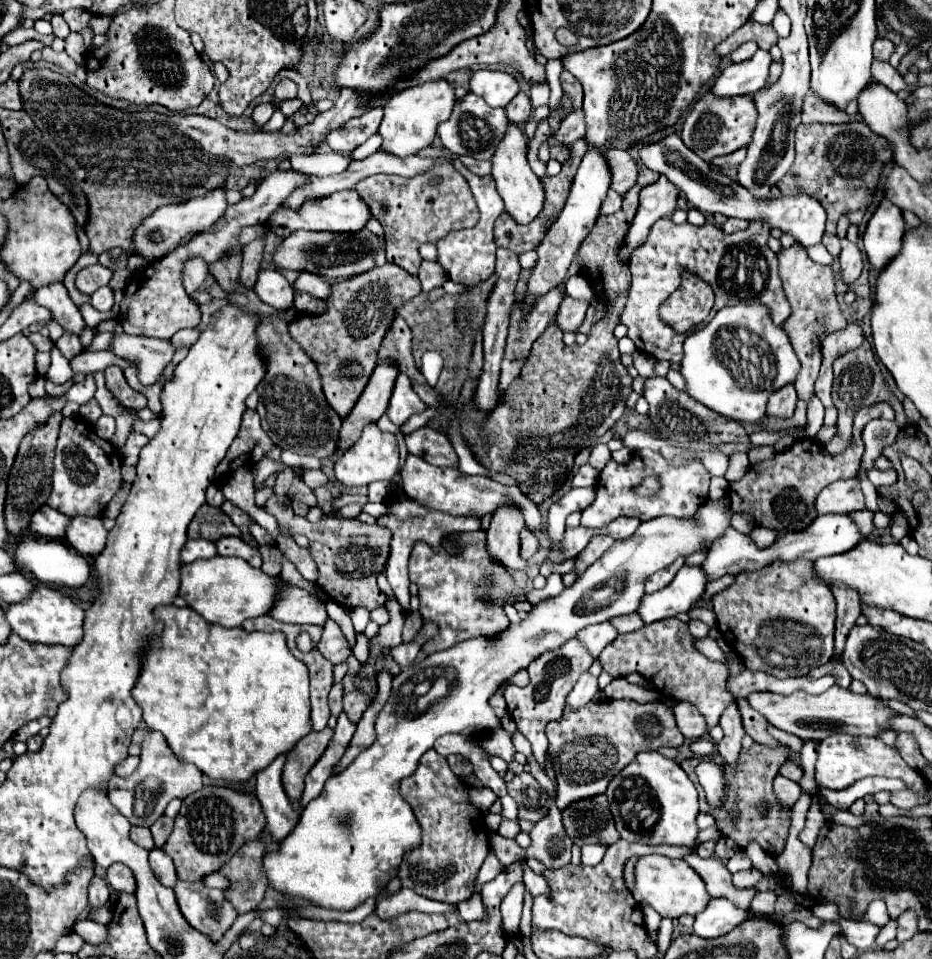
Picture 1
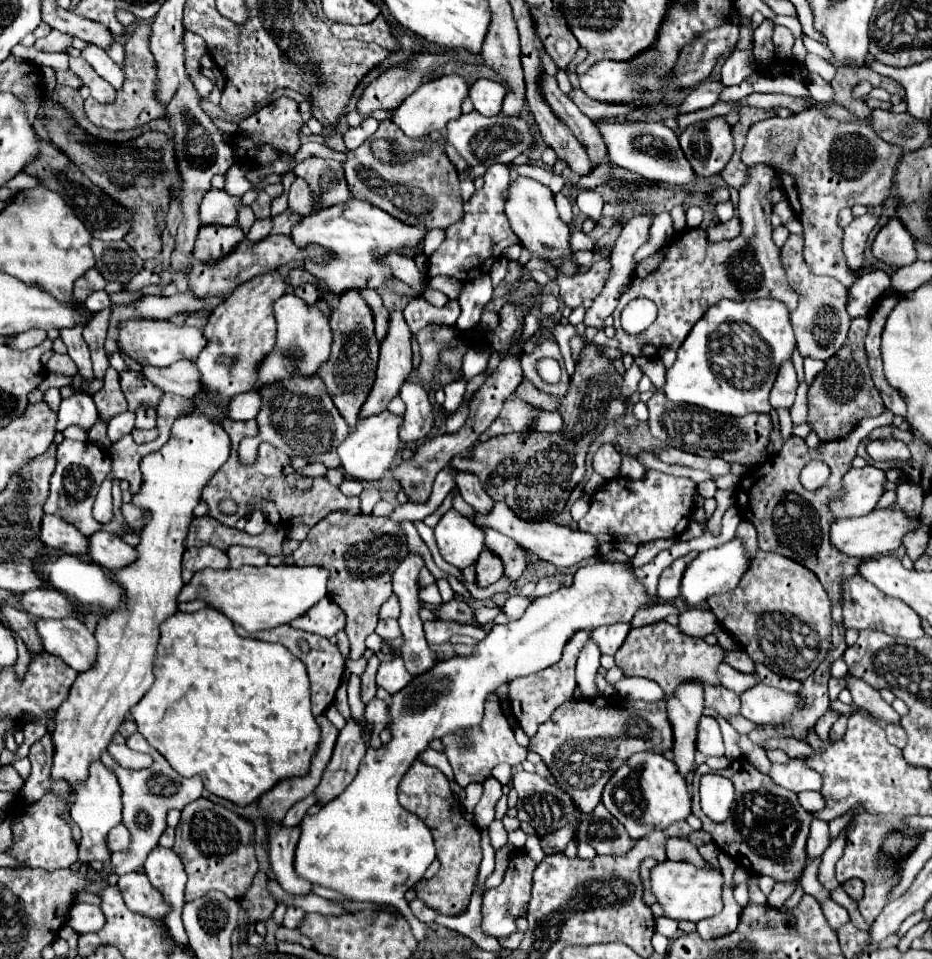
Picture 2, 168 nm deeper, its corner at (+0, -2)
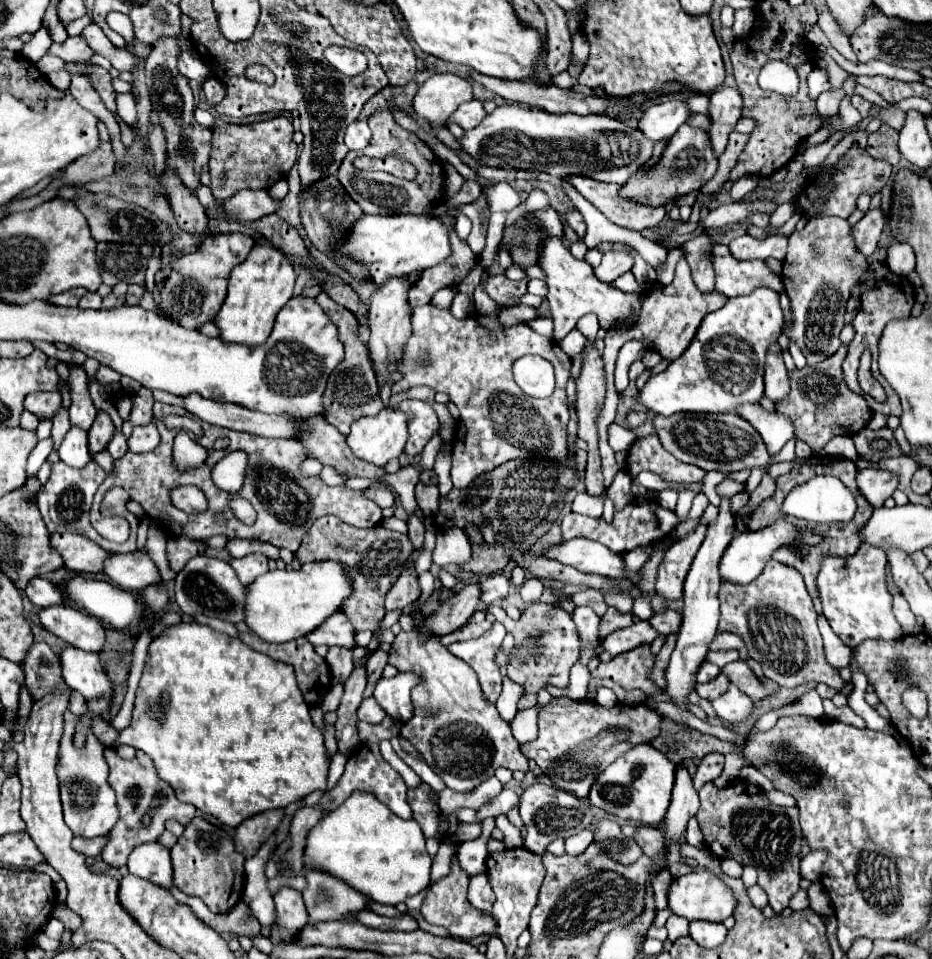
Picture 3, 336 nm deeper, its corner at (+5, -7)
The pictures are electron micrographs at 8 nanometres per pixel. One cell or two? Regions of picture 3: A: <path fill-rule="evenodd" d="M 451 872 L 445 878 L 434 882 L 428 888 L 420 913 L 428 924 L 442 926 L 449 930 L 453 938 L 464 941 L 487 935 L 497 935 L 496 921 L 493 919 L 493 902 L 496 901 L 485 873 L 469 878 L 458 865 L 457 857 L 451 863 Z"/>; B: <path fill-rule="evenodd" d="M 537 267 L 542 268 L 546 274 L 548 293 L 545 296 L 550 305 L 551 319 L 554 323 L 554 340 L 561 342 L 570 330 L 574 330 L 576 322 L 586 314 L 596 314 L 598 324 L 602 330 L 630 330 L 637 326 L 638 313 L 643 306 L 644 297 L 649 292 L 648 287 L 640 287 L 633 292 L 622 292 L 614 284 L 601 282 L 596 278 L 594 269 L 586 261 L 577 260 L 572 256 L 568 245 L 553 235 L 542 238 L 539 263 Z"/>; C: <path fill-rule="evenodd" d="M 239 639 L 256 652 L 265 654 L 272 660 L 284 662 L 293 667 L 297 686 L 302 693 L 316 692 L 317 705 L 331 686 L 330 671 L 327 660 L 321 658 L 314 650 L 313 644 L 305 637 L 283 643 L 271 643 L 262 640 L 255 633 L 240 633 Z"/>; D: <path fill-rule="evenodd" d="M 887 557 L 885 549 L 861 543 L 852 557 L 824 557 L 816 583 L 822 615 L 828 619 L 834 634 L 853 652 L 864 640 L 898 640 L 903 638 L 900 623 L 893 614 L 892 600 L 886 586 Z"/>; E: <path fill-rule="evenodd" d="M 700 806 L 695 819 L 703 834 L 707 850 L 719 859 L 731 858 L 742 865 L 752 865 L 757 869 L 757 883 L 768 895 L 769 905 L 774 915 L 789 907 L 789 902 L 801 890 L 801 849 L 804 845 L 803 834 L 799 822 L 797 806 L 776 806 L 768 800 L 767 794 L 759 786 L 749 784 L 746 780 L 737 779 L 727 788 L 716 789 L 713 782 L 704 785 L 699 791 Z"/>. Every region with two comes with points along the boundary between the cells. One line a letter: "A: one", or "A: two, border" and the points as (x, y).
A: two, border (469, 878), (466, 890), (467, 899), (475, 907), (492, 917)
B: one
C: one
D: one
E: one

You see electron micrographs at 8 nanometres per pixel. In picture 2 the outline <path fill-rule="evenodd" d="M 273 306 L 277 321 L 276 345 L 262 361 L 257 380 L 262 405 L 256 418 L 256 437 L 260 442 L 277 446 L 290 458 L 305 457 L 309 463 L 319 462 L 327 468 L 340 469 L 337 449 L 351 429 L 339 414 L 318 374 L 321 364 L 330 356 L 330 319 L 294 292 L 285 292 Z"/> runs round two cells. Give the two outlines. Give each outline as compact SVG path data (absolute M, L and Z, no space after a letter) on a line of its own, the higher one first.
M285 292L273 303L275 319L277 321L276 345L273 351L262 361L258 388L275 381L285 380L293 374L313 376L324 361L328 361L332 345L330 319L316 306L310 306L297 295Z
M293 374L285 380L266 384L258 390L261 409L257 414L257 439L277 446L290 458L305 457L309 463L323 463L327 468L340 469L337 449L349 436L351 429L330 399L319 374L301 376Z

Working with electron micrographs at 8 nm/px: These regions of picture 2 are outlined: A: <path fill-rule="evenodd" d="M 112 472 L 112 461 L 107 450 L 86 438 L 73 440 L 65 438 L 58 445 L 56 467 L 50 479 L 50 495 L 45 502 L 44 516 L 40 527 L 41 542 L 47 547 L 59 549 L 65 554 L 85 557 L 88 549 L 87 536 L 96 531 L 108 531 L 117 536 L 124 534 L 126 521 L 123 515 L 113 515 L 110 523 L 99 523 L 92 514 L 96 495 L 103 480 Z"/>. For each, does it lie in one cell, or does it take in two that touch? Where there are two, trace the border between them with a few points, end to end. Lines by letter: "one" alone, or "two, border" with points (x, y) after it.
A: two, border (44, 514), (58, 515), (74, 525), (86, 536)

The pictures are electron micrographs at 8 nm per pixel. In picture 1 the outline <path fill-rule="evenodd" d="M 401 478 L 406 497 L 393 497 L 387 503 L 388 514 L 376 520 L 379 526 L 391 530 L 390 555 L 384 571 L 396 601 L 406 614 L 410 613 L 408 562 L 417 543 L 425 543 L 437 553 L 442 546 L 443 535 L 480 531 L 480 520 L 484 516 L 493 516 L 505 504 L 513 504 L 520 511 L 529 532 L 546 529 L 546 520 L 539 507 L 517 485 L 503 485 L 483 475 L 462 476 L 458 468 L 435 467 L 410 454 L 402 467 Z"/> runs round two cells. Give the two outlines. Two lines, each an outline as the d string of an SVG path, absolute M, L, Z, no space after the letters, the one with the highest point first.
M408 454L401 470L402 486L406 497L414 499L426 510L440 511L452 518L479 518L493 516L505 504L513 504L524 518L529 532L546 529L546 520L536 503L532 503L517 485L503 485L483 475L462 476L458 468L439 468L425 460Z
M393 497L387 503L389 512L384 516L378 517L377 524L391 530L392 539L390 542L390 555L385 567L387 581L393 589L396 601L401 605L402 611L410 613L410 577L408 574L408 562L413 549L417 543L425 543L431 547L435 553L440 551L443 535L455 534L455 532L475 532L480 531L479 518L452 518L451 515L441 513L440 511L426 510L423 506L418 506L414 499L408 497Z

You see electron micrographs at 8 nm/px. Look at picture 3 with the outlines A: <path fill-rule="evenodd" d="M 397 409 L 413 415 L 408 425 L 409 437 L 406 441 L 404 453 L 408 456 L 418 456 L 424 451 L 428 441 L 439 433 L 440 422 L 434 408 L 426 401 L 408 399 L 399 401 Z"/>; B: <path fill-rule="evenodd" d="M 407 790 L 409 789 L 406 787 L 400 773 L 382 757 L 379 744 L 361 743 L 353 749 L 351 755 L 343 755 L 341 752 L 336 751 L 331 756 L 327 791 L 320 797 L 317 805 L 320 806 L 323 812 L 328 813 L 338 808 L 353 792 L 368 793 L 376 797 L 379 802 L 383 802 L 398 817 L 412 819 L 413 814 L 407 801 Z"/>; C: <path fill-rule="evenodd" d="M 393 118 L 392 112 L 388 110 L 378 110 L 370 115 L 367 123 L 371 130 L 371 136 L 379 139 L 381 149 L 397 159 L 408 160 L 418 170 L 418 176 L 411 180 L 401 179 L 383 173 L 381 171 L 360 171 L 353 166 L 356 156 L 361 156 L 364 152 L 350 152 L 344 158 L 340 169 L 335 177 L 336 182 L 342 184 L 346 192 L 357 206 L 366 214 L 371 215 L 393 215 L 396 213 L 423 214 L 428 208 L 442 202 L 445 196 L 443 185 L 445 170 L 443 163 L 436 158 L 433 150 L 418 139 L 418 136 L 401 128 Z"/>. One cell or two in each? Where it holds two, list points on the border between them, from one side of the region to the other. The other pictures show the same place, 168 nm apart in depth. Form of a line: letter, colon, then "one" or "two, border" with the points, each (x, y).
A: one
B: two, border (349, 755), (341, 775), (335, 784), (327, 789)
C: one

